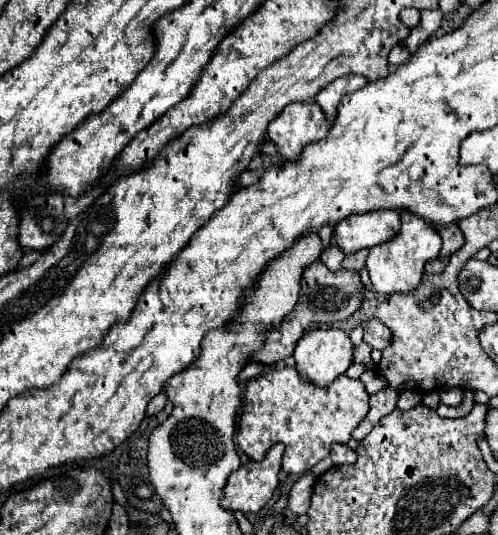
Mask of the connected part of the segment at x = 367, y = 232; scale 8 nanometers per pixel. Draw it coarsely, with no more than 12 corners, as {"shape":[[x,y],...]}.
{"shape":[[399,211],[343,219],[333,231],[349,255],[393,239]]}

